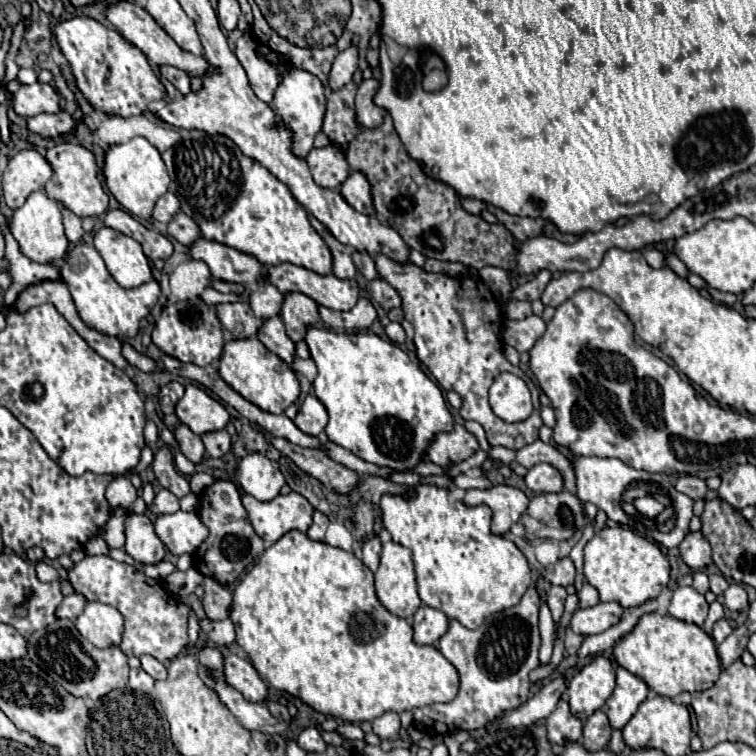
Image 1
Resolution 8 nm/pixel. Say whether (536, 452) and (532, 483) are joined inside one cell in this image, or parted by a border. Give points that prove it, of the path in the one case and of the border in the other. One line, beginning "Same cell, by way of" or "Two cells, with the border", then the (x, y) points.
Two cells, with the border (529, 470), (539, 463), (550, 463), (563, 474), (564, 490)

